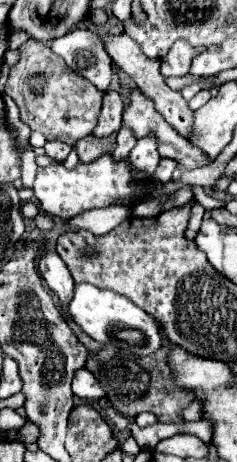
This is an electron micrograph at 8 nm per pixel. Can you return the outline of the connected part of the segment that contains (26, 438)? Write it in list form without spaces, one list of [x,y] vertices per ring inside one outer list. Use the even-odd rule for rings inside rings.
[[[27,419],[26,426],[20,428],[18,432],[20,432],[20,440],[28,444],[28,442],[34,442],[36,440],[36,436],[39,434],[39,428]]]

